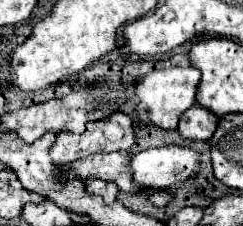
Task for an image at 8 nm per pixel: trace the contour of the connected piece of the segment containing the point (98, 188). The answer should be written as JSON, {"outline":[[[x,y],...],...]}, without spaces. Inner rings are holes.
{"outline":[[[90,177],[90,181],[86,183],[86,189],[94,195],[100,195],[106,203],[116,201],[116,197],[118,197],[118,187],[112,181],[102,181],[98,177]]]}

